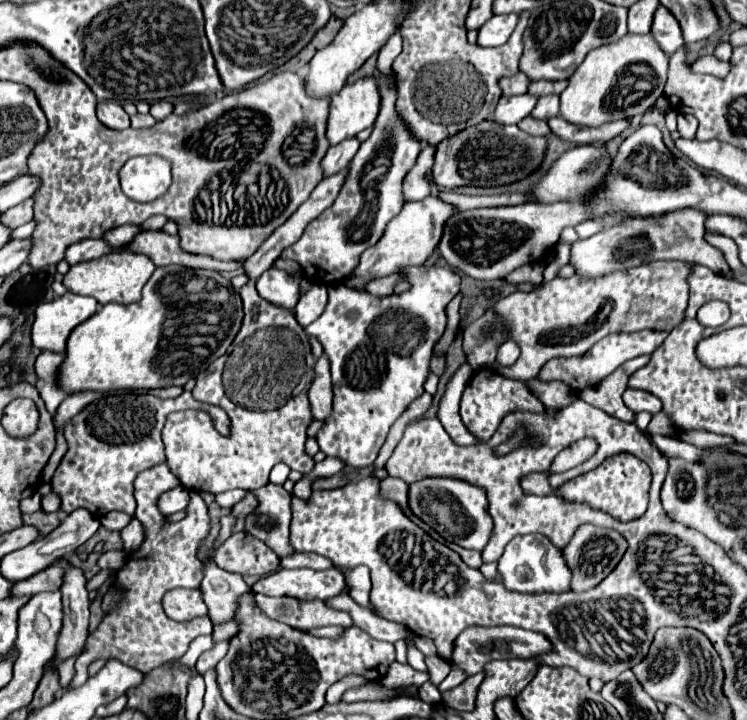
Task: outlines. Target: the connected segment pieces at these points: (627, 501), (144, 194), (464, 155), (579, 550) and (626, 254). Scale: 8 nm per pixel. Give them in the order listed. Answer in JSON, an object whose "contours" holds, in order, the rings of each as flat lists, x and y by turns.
{"contours":[[[622,452,622,454,610,456,598,468,582,474,574,480,568,480,566,484,562,484,558,488,556,494,568,502,590,504,592,508,602,510,620,522,630,522,630,520,640,518,642,512,646,512,646,508,648,508,650,482,652,482,652,472,650,472,648,464,632,454]],[[136,156,120,168,122,192,136,202,152,202,172,184,170,162,158,156]],[[484,120,474,128,466,128,456,136,450,136,438,144,436,164,434,164,434,182,438,186,456,188,456,186,502,186,516,182,536,170,544,158,546,140,534,138,522,132,518,126,494,124]],[[592,524,578,528,578,532,574,534,574,540,570,540,570,544,564,548,564,560,572,572,570,590,586,592,586,590,596,588,616,568,624,552,626,552,626,540,616,530,598,528]],[[684,210,684,212,670,212,666,216,624,220,618,226,600,230,592,238,576,240,572,244,568,264,582,278,602,278,610,272,636,268,652,260,694,262,694,264,708,266,716,274,726,274,728,264,724,260,724,254,704,240,704,218,706,218,704,212]]]}

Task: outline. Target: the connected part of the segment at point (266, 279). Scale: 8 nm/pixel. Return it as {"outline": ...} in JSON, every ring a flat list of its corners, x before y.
{"outline":[[270,268,256,280,256,290,270,304,294,310,300,298,300,282,302,276,298,274,286,274,282,270]]}

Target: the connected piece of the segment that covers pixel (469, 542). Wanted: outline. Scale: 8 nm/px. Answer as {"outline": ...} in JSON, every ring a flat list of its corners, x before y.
{"outline":[[420,480,418,484,410,484,410,508,430,528,442,534,444,540,456,542,468,550,484,550,494,530,494,520,488,514,486,492,460,480]]}

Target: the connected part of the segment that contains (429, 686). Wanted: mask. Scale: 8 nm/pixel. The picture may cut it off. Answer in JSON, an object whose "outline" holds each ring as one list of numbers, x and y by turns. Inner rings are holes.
{"outline":[[432,682,422,684,422,686,420,686,420,690,418,690,418,696,420,696,424,702,430,702,430,704,436,704,436,702,440,702,440,700,442,700,442,696,440,696,438,688,436,688]]}

